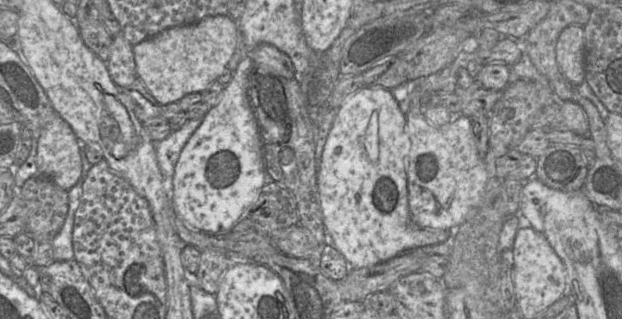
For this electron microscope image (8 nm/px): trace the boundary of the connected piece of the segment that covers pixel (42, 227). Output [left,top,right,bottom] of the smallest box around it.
[17,175,68,243]

